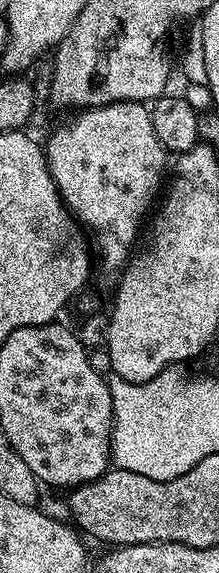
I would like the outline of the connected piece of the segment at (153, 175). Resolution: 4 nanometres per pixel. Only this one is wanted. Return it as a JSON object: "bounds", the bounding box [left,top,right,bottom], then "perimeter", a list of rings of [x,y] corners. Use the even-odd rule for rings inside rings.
{"bounds":[43,103,167,276],"perimeter":[[[108,103],[102,107],[86,107],[78,110],[70,123],[59,124],[50,133],[49,140],[43,143],[45,161],[62,201],[69,214],[91,236],[96,258],[97,255],[101,258],[102,269],[113,276],[129,262],[129,256],[142,234],[141,222],[145,214],[146,219],[150,214],[149,206],[158,202],[167,179],[167,152],[159,137],[155,137],[155,125],[151,125],[149,113],[150,108],[144,103]]]}

